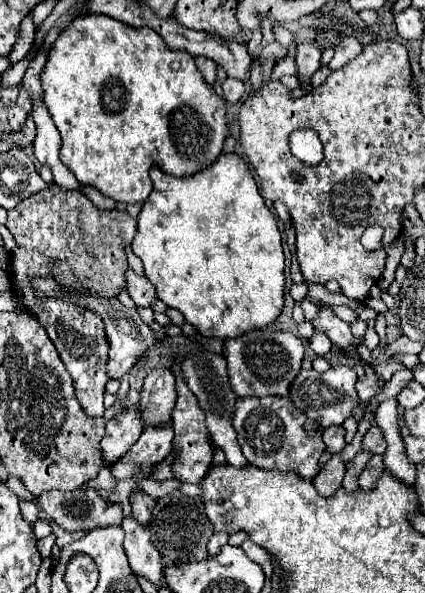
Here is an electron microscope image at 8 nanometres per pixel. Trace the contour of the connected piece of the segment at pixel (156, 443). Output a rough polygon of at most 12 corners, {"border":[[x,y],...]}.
{"border":[[171,423],[143,431],[113,467],[117,481],[167,457],[173,447]]}

